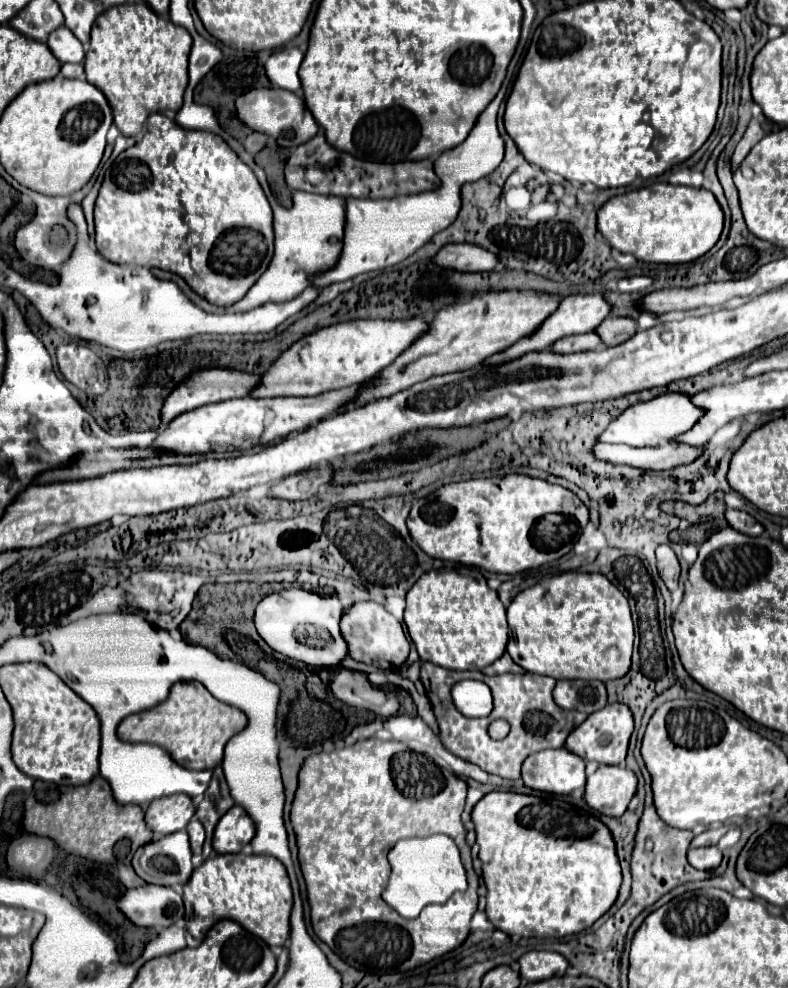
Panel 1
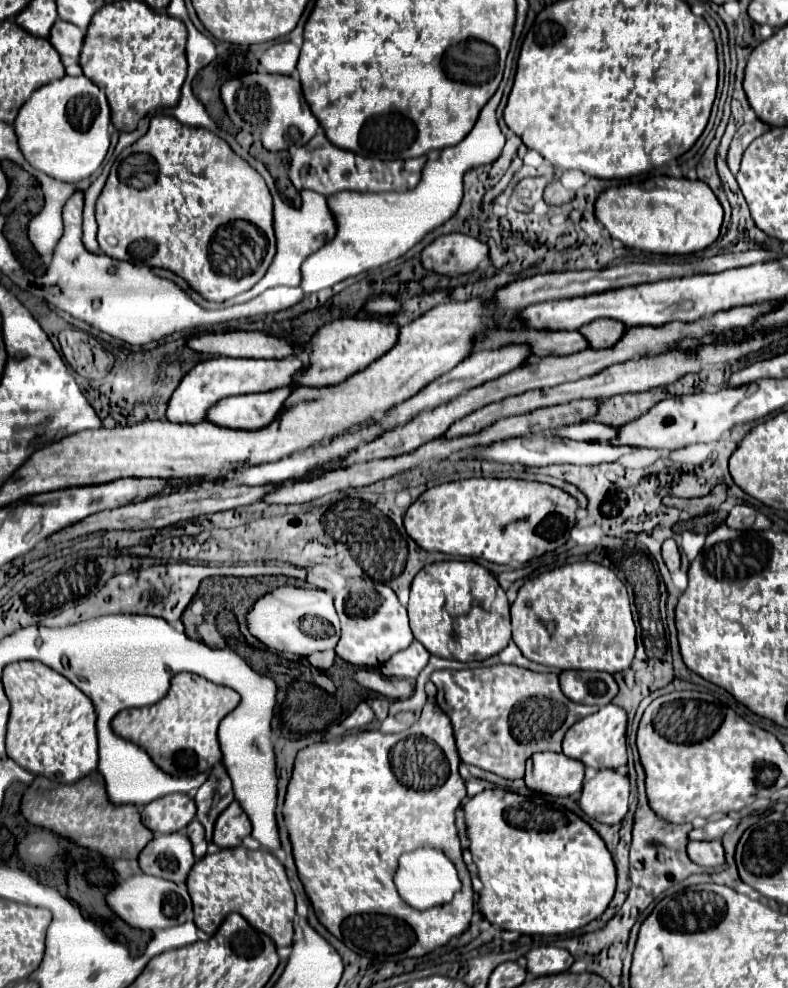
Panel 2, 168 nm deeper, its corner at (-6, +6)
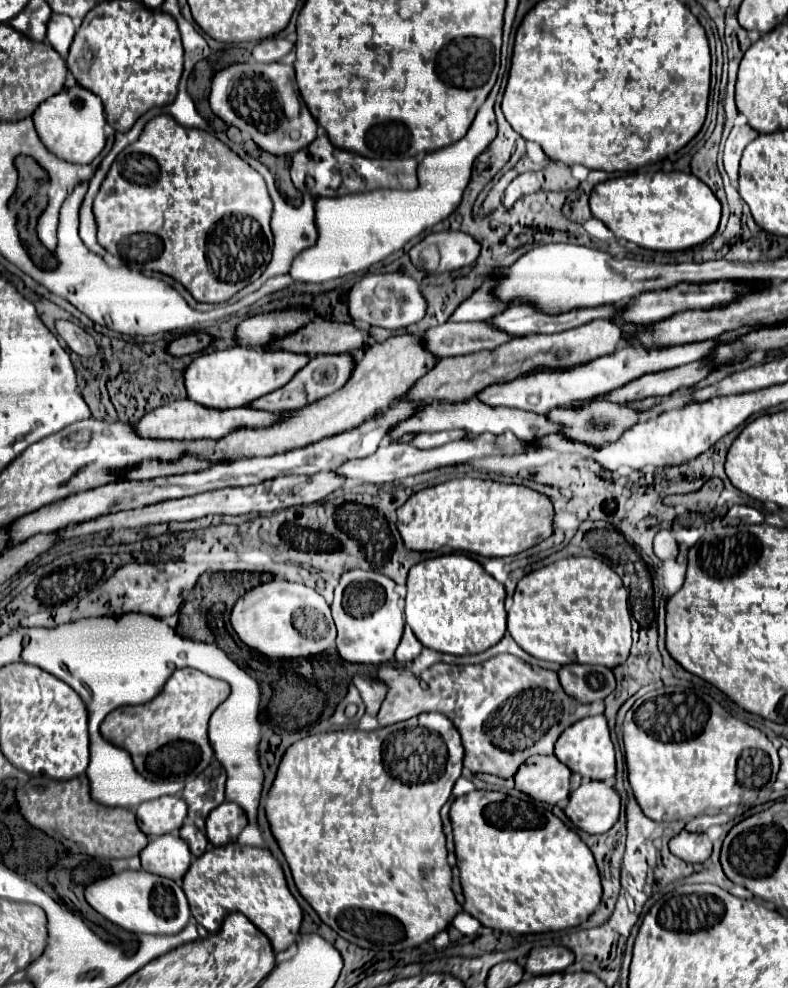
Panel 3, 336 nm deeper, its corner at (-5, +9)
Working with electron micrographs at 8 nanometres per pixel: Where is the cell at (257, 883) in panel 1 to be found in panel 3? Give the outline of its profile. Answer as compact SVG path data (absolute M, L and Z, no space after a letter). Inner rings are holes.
M229 843L205 851L183 875L183 891L189 899L191 915L209 933L221 927L225 915L239 911L267 935L275 953L295 943L301 927L301 909L289 893L283 871L269 849Z

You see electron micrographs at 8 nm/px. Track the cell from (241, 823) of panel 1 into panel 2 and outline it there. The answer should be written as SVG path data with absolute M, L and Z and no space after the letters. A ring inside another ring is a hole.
M234 800L220 816L214 826L214 844L220 848L236 848L242 844L246 836L250 836L252 824L242 810L242 806Z

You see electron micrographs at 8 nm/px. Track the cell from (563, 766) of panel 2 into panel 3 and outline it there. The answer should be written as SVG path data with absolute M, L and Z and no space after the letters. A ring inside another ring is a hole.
M535 755L517 769L513 779L525 795L555 805L569 797L569 777L571 771L555 755Z

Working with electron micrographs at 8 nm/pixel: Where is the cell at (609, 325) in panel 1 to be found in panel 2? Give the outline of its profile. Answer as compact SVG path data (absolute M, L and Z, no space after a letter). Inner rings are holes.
M596 318L582 326L580 332L590 340L590 348L610 348L626 334L626 324L612 318Z

